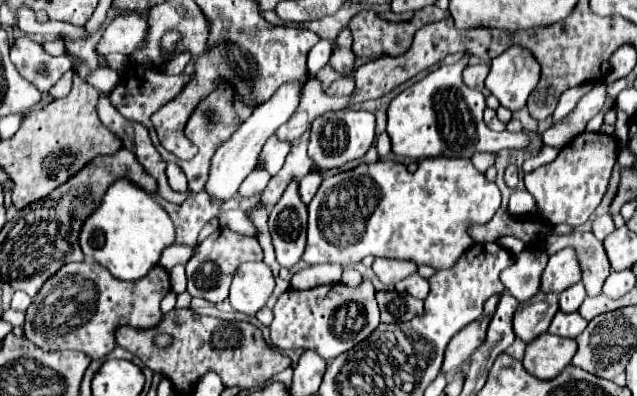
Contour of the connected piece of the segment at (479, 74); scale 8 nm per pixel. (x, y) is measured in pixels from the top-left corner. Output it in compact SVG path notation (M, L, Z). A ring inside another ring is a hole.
M486 63L468 65L468 67L464 69L464 83L466 83L470 89L476 89L476 91L480 91L484 97L488 97L490 91L486 91L486 87L484 87L486 75L488 75L488 65L486 65Z

